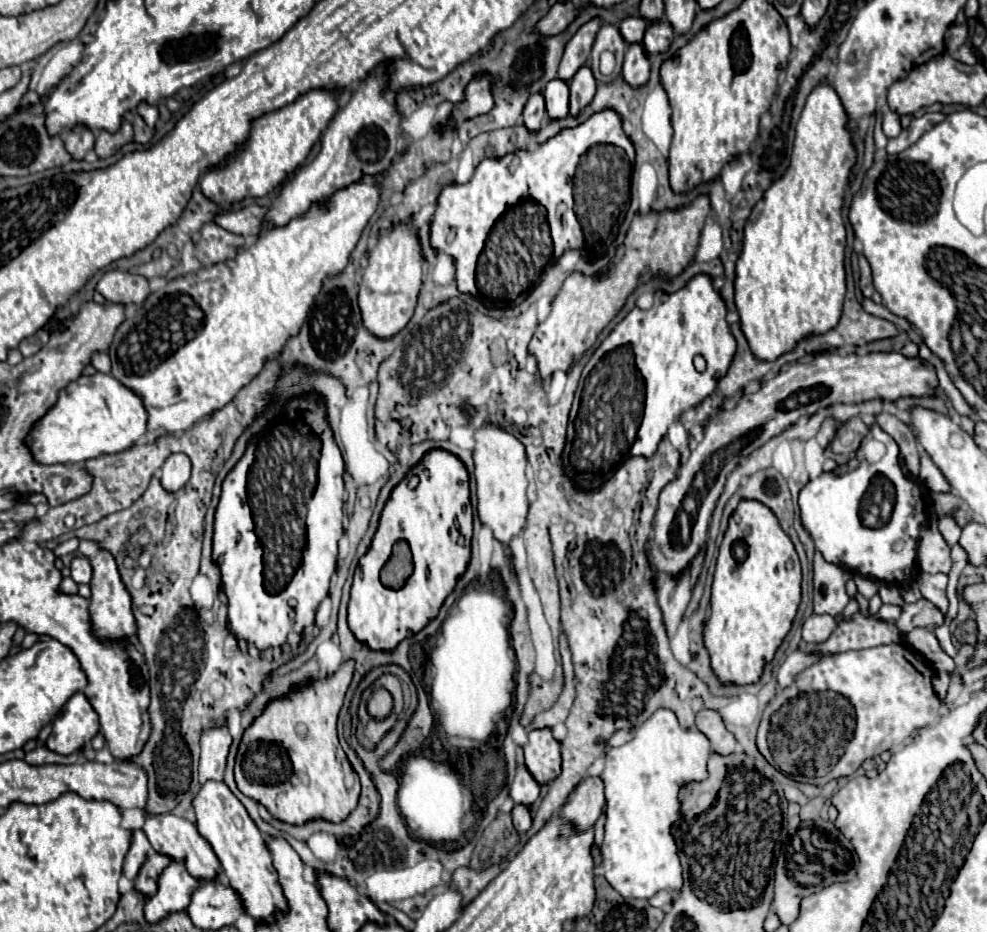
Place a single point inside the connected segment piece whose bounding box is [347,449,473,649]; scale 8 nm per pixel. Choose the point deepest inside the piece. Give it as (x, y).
(435, 519)

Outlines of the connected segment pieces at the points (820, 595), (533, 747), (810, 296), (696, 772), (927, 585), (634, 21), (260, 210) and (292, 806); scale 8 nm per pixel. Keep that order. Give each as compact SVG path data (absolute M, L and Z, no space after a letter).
M819 551L813 559L813 605L815 613L837 615L849 603L845 583L849 573L841 565L827 563Z
M549 727L529 731L525 749L525 765L539 783L549 783L561 773L559 741L553 737Z
M827 81L815 85L795 127L789 169L781 179L771 183L745 223L743 249L737 259L735 303L741 317L741 329L755 357L761 361L773 361L781 353L793 349L803 337L821 335L839 323L845 297L845 225L841 207L849 171L857 161L853 133L847 129L847 123L849 117L835 87Z
M657 709L643 725L635 729L629 743L613 747L605 753L605 769L601 779L605 783L607 799L607 823L605 841L601 845L605 879L623 897L649 899L657 891L679 891L683 885L683 867L677 857L677 845L671 837L671 825L677 821L677 793L689 781L703 781L707 777L707 759L711 747L709 739L701 731L683 729L669 709Z
M925 573L925 577L919 581L919 589L921 589L921 595L929 601L933 601L943 613L947 613L947 575L945 573L937 573L937 575L931 575L931 573Z
M631 15L631 17L625 17L619 25L619 31L623 35L623 39L627 43L633 43L633 41L643 41L643 33L647 29L647 21L639 15Z
M251 205L251 207L239 209L239 211L223 213L223 215L215 213L213 223L217 223L219 227L223 227L231 233L239 233L243 237L257 237L261 233L263 217L265 217L265 207Z
M347 659L333 675L313 679L303 689L291 689L287 695L271 699L263 713L245 729L235 757L235 783L241 793L265 805L273 817L293 825L303 825L317 817L339 823L357 807L357 797L361 793L359 777L337 739L337 715L353 679L353 667L353 659Z

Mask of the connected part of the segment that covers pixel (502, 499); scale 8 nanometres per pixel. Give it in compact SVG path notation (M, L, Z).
M495 423L473 425L473 461L475 461L475 479L477 479L477 497L479 497L479 517L493 531L495 539L509 545L527 521L529 501L527 501L527 457L523 443L501 429Z

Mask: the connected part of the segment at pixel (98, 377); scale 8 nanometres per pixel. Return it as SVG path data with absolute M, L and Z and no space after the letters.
M95 373L93 377L81 377L79 381L71 381L67 387L59 391L55 405L49 407L49 411L39 421L33 423L31 431L25 437L25 445L29 447L33 461L41 465L85 463L87 459L121 453L133 447L133 443L145 435L145 425L147 425L147 413L145 407L141 405L141 399L135 393L129 393L129 389L125 389L115 377Z

